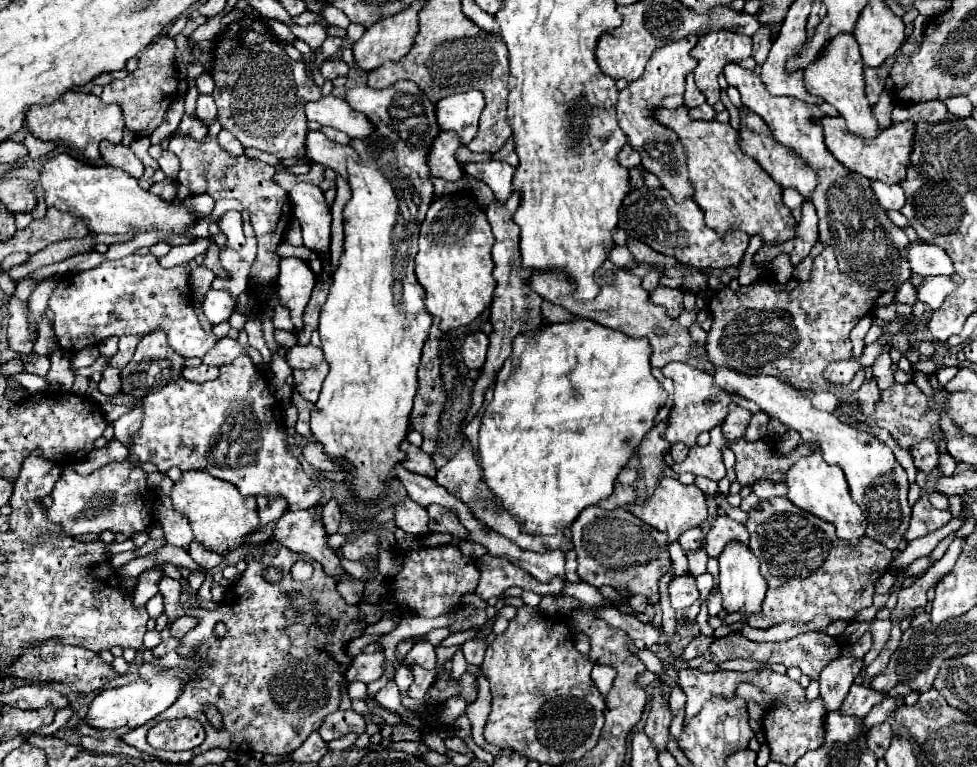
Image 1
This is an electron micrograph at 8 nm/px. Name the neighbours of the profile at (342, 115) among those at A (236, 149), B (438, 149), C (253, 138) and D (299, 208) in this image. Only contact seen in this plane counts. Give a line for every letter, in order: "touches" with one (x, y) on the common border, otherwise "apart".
A: apart
B: apart
C: touches (306, 103)
D: apart

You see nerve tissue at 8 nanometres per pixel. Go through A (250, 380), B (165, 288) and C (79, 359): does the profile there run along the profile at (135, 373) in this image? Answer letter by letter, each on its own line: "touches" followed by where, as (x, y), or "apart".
A: touches (160, 389)
B: touches (171, 347)
C: apart

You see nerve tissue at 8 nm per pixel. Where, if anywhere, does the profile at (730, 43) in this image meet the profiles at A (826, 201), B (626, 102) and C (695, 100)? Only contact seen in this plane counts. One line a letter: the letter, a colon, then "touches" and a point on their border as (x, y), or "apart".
A: touches (727, 62)
B: touches (693, 56)
C: touches (698, 87)

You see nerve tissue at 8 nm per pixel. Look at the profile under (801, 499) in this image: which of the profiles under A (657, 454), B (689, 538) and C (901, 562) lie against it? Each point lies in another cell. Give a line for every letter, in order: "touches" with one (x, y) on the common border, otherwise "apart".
A: apart
B: apart
C: apart

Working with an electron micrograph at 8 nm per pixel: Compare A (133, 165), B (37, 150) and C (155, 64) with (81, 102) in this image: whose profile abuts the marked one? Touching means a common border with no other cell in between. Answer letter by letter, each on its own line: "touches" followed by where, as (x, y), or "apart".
A: touches (107, 141)
B: touches (42, 139)
C: touches (118, 106)

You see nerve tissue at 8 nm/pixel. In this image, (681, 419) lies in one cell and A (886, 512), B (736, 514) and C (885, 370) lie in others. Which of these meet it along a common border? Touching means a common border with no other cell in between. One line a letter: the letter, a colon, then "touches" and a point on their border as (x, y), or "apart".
A: touches (719, 387)
B: apart
C: apart

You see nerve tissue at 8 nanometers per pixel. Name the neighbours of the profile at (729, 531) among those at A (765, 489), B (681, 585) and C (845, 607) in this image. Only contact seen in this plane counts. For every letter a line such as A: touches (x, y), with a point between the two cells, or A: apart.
A: apart
B: apart
C: touches (748, 533)

